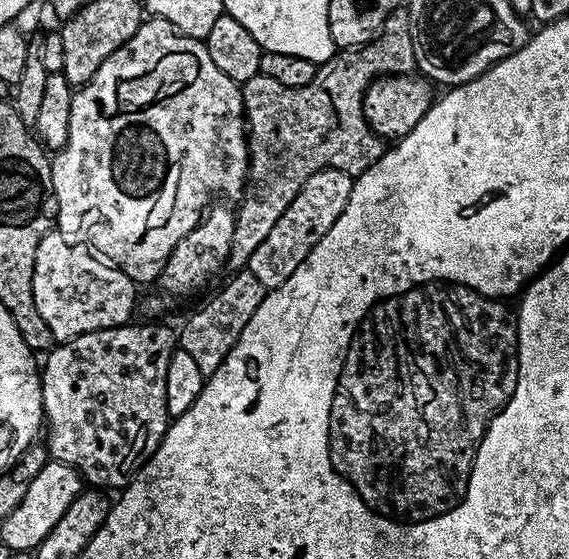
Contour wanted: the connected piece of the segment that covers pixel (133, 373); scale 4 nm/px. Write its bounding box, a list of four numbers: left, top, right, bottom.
[40,322,176,490]

